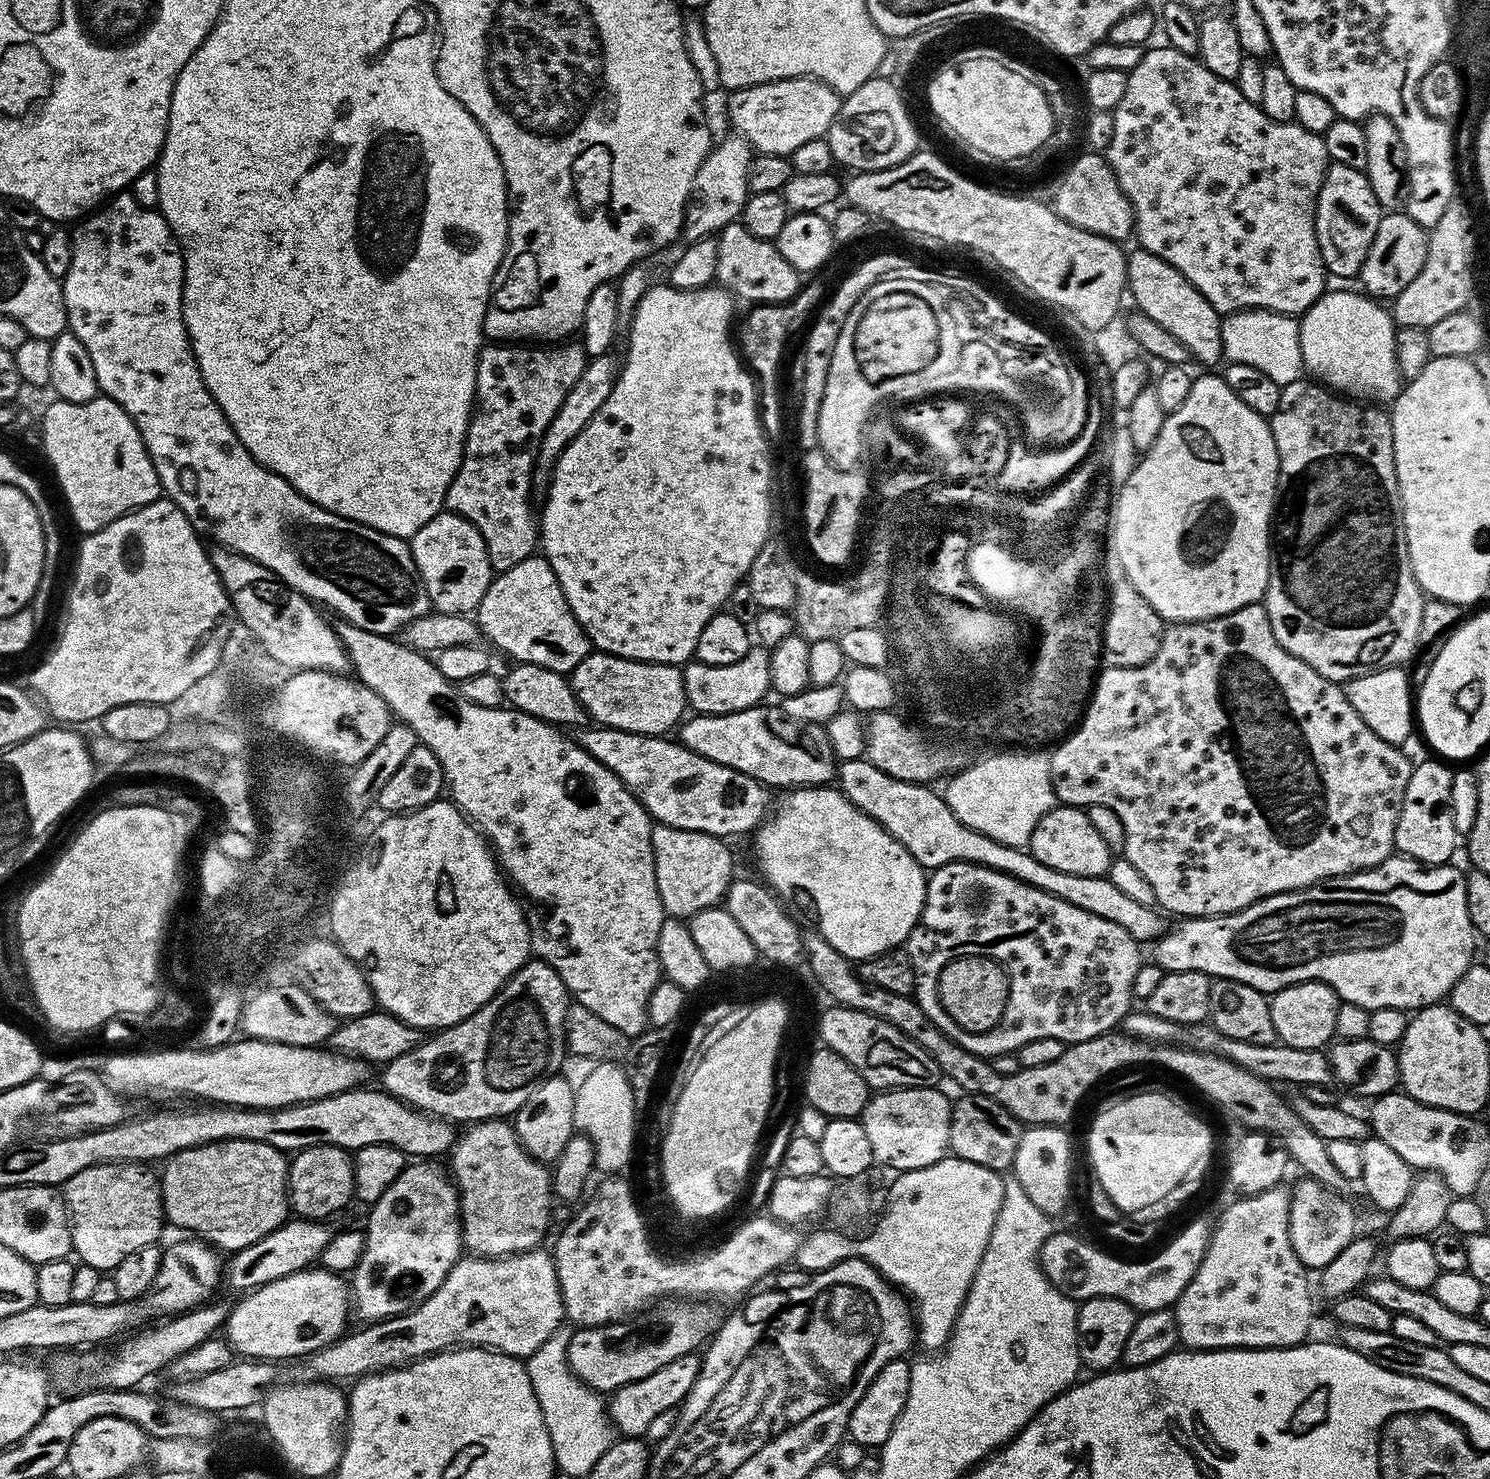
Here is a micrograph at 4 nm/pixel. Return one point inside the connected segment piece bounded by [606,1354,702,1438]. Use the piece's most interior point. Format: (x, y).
(633, 1408)

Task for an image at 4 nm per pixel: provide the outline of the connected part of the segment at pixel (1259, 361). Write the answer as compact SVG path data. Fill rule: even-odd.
M1250 308L1225 315L1222 326L1223 359L1234 364L1255 366L1281 386L1301 379L1304 359L1300 349L1300 325L1297 317Z

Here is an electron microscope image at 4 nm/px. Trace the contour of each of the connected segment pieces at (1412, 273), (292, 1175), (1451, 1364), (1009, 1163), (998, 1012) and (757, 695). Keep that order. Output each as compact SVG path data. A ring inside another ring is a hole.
M1392 210L1381 215L1378 230L1370 242L1370 250L1362 262L1359 283L1364 283L1363 291L1373 298L1394 298L1418 278L1428 253L1428 232L1404 210Z
M319 1144L299 1149L288 1165L288 1199L297 1217L327 1221L328 1216L340 1212L354 1193L354 1166L349 1149Z
M1358 1326L1341 1327L1339 1331L1339 1343L1354 1350L1354 1354L1362 1354L1366 1362L1374 1362L1374 1366L1382 1366L1382 1370L1390 1370L1390 1374L1402 1374L1406 1378L1425 1380L1434 1386L1442 1386L1442 1390L1450 1390L1450 1394L1469 1395L1468 1374L1452 1360L1449 1349L1439 1343L1423 1344L1420 1340L1407 1340L1404 1336L1396 1336L1395 1331L1358 1330Z
M961 1095L952 1105L952 1117L950 1118L950 1142L948 1147L951 1155L972 1160L978 1166L1006 1170L1013 1167L1013 1160L1018 1151L1022 1125L994 1098L985 1096Z
M954 954L941 965L940 972L933 979L934 998L938 1002L935 1011L941 1016L939 1019L953 1033L961 1032L972 1040L994 1035L1007 1022L1012 1009L1010 996L1005 990L1004 969L996 966L991 972L984 968L987 964L990 964L989 957L982 954Z
M753 646L739 662L730 662L730 666L706 666L699 662L683 665L684 685L688 707L693 713L721 716L738 710L755 708L761 703L764 695L769 695L770 652L761 646Z

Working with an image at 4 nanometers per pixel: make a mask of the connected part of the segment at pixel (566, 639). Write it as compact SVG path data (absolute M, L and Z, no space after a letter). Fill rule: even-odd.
M540 554L527 556L518 566L493 575L492 585L474 609L474 619L489 645L497 644L506 655L513 656L513 661L522 664L570 674L590 651L588 635L574 618L554 570Z

